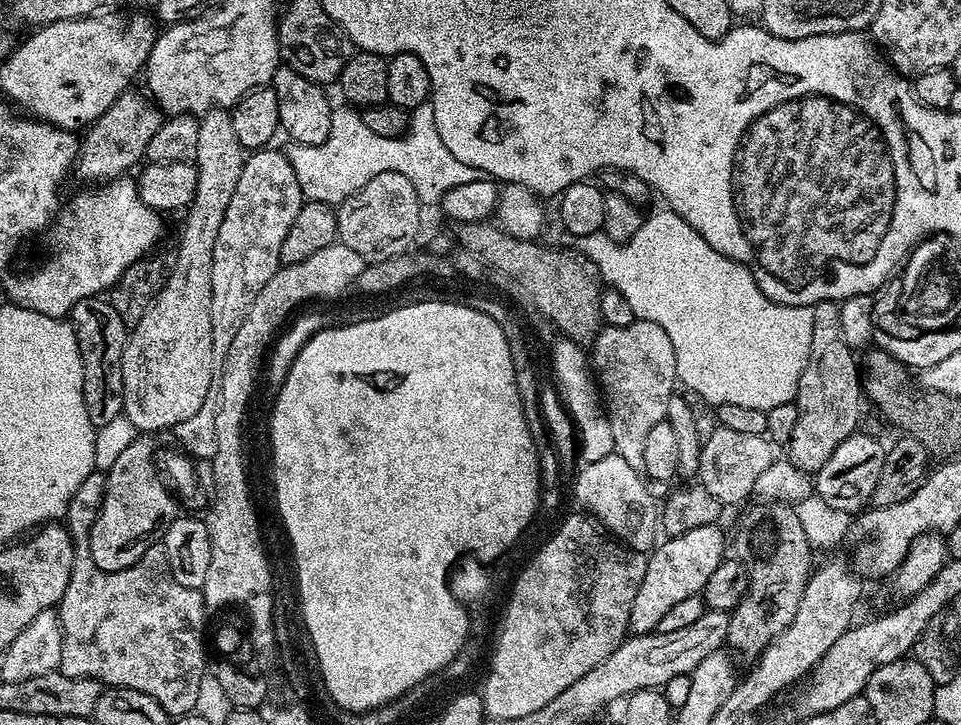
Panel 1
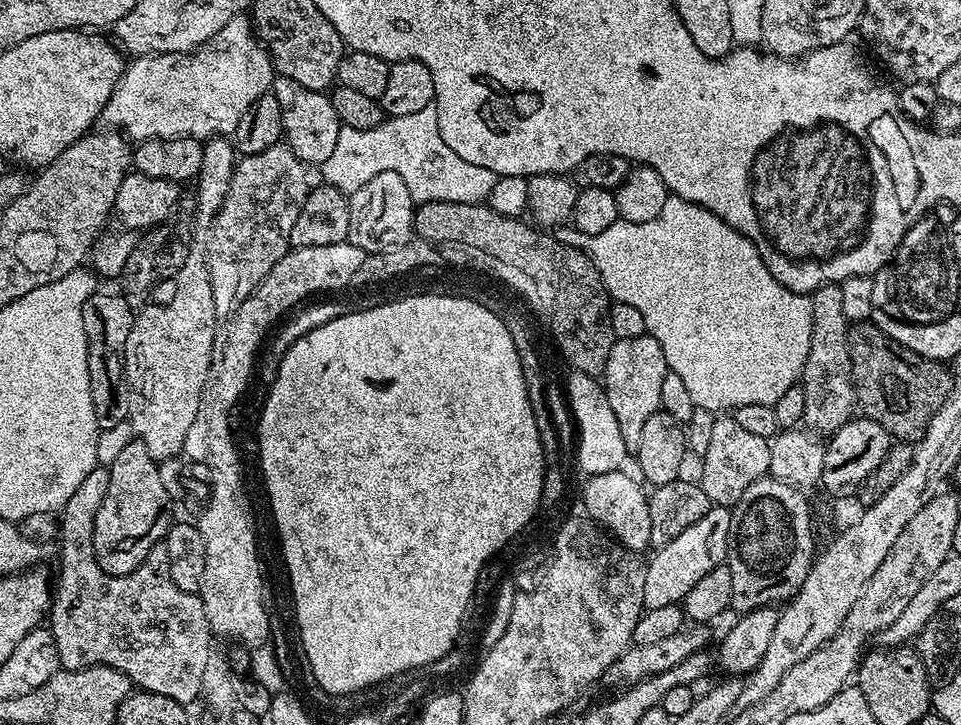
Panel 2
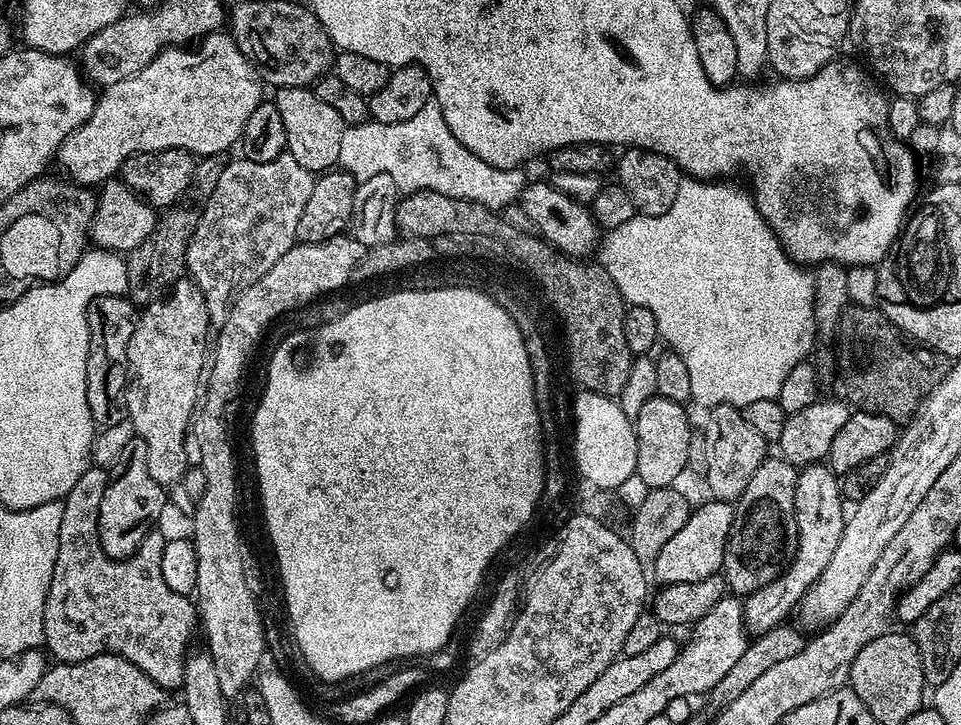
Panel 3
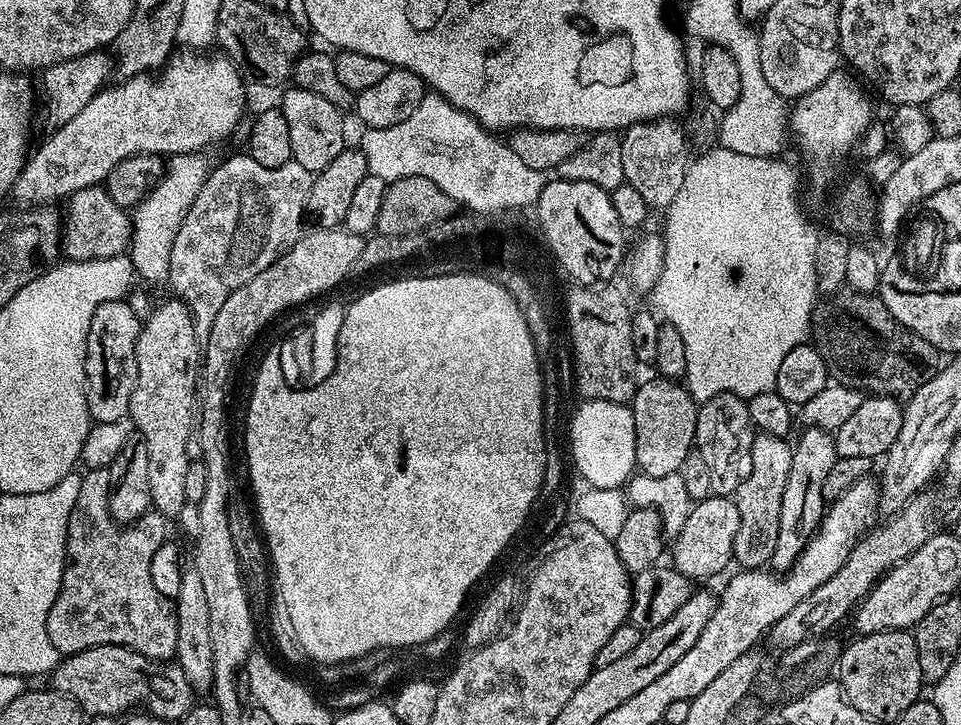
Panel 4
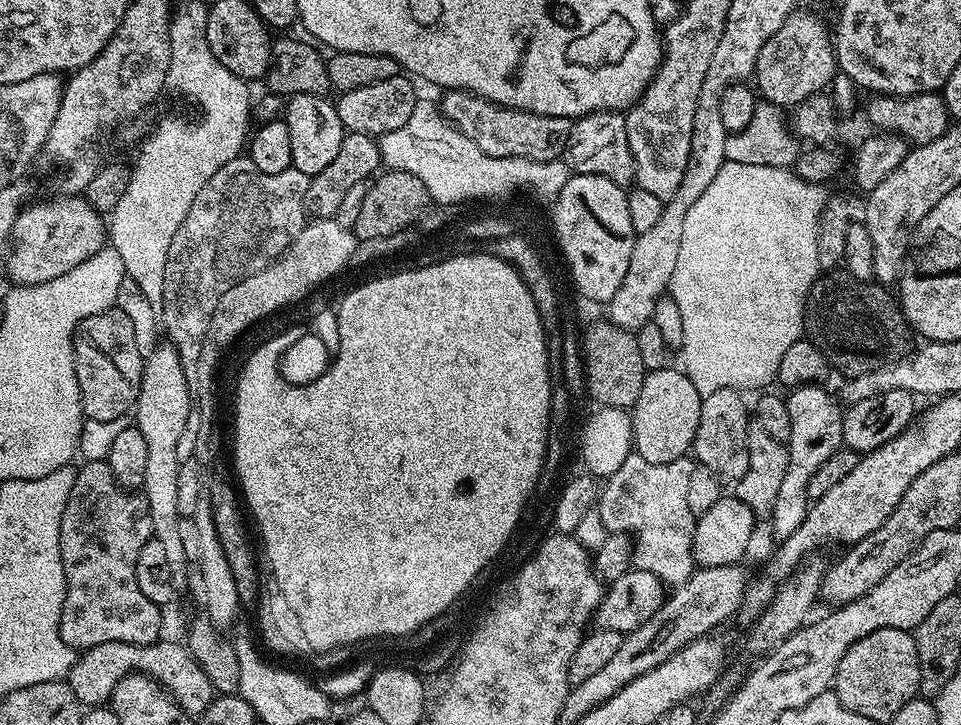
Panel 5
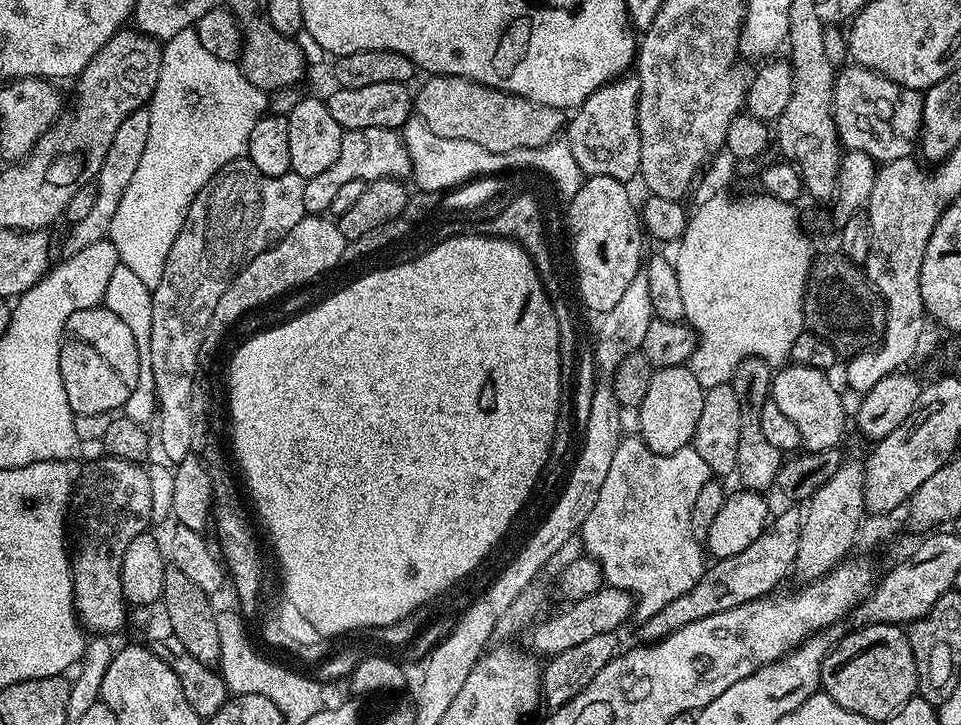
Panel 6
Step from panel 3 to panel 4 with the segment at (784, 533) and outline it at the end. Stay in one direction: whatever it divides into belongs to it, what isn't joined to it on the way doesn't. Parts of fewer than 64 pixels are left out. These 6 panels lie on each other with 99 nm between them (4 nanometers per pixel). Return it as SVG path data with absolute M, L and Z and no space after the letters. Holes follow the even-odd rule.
M757 432L756 437L754 438L754 446L752 447L752 453L750 454L750 462L752 465L750 466L750 474L746 474L746 478L743 480L738 487L736 487L736 491L734 493L734 499L737 504L738 514L741 517L738 519L738 530L737 534L734 535L734 542L733 542L733 557L735 563L741 569L744 570L760 570L765 567L771 561L772 555L774 554L774 546L778 542L778 526L780 525L780 515L782 514L782 494L786 491L786 478L790 478L790 462L792 461L792 450L793 445L789 443L785 437L782 436L771 436L770 434L766 434L765 432Z

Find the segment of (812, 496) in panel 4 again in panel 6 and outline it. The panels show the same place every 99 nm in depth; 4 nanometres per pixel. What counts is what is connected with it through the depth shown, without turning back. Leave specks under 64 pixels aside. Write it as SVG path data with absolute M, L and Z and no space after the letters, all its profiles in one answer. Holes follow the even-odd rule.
M794 363L781 367L772 377L770 398L794 421L794 427L804 439L803 447L810 452L837 447L841 443L839 440L844 436L844 400L840 397L839 390L832 385L830 377L828 372L814 370L810 366L798 366Z

